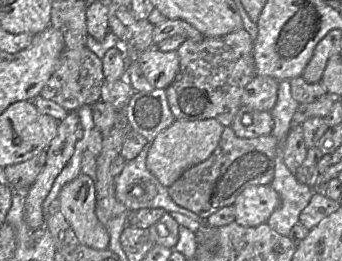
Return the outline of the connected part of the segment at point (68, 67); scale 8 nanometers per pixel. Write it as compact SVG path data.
M86 46L81 49L64 50L55 71L40 91L39 96L54 101L68 111L76 111L81 106L100 100L101 87L105 80L102 59Z

